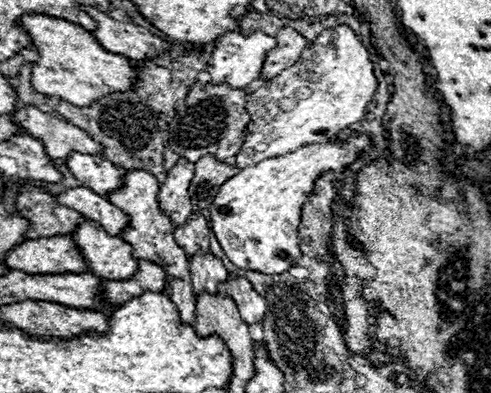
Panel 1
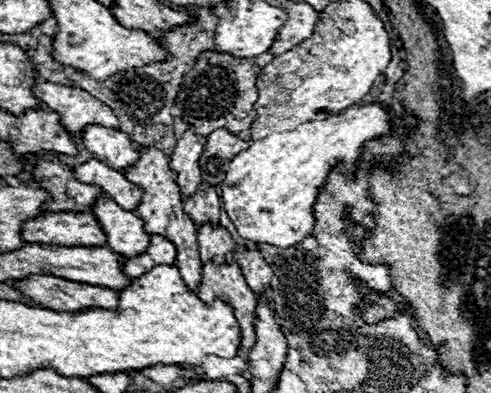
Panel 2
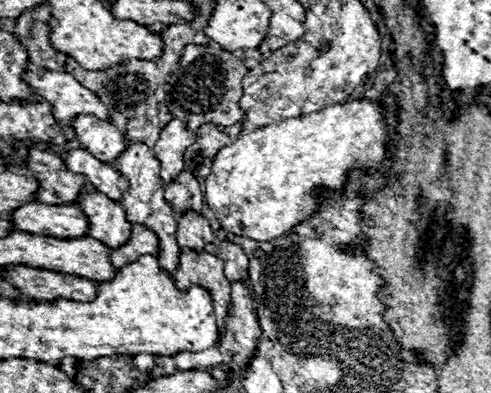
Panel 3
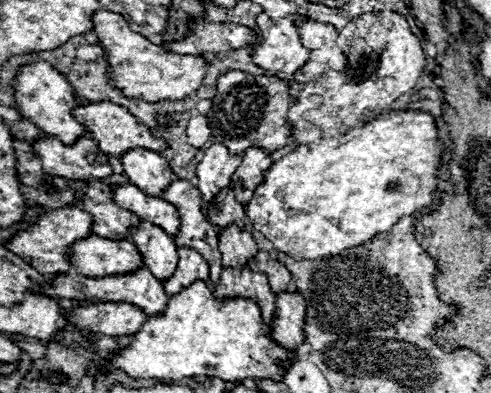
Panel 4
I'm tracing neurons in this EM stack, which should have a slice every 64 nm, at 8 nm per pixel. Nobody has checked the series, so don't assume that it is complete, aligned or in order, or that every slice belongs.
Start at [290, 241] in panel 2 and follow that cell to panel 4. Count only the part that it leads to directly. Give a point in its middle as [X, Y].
[326, 197]

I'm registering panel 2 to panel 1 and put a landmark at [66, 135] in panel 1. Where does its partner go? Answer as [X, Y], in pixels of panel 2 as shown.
[73, 106]

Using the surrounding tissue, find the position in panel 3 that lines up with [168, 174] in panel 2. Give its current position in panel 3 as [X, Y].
[146, 165]

